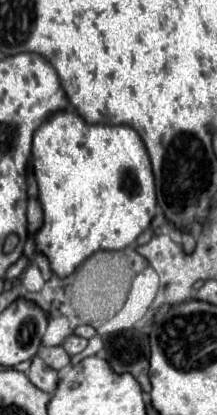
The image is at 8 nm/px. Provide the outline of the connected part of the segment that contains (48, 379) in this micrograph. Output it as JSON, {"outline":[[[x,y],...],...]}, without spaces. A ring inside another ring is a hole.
{"outline":[[[40,356],[32,358],[32,364],[30,364],[30,370],[26,372],[26,376],[36,388],[40,388],[48,394],[54,394],[54,388],[58,382],[58,372],[52,370]]]}

